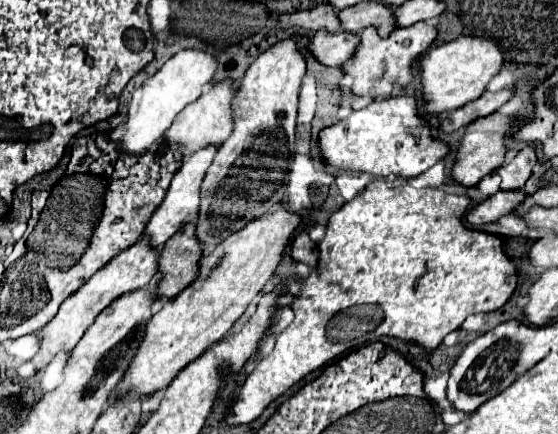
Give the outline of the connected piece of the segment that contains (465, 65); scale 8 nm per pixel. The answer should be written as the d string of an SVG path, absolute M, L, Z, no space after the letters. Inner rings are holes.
M458 36L452 42L432 48L420 60L420 80L422 80L422 110L424 114L444 114L464 106L466 102L482 96L486 84L504 66L504 52L494 40L482 36Z

